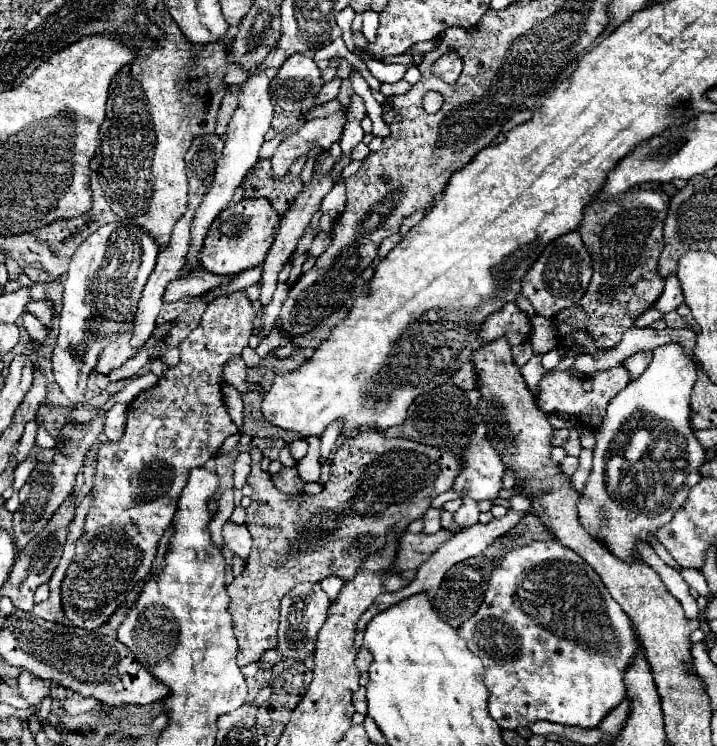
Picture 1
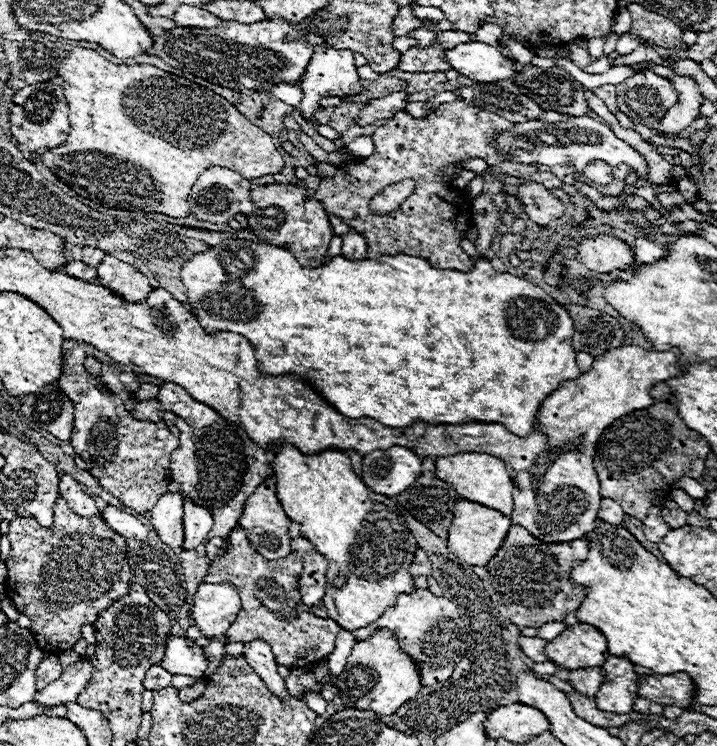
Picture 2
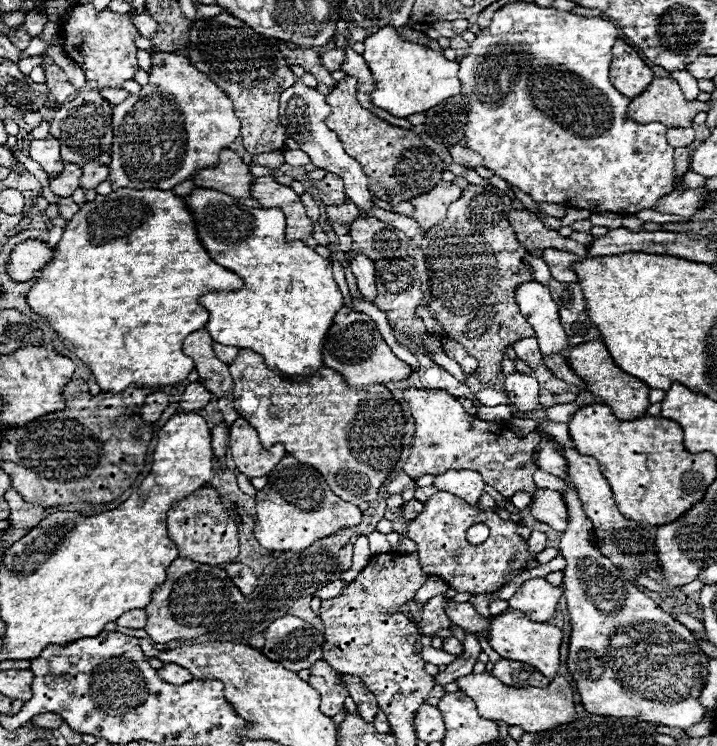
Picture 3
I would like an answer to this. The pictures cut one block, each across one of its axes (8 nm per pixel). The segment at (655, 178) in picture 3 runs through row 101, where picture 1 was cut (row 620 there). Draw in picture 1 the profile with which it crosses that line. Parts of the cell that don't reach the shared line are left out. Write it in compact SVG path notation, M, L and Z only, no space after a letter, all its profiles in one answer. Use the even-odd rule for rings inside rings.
M548 540L548 542L534 542L530 546L522 546L514 552L510 552L500 566L492 572L490 580L488 580L488 590L482 598L480 608L476 610L476 614L472 618L468 618L462 626L460 626L460 634L468 640L468 648L480 656L480 660L486 664L486 672L484 672L484 682L490 690L490 698L488 698L488 708L490 708L490 716L508 730L514 730L518 726L528 726L530 722L536 720L550 720L550 722L558 722L558 724L570 724L570 726L582 726L582 728L596 728L600 724L600 720L606 716L606 712L610 708L614 708L624 696L626 696L626 688L624 688L624 670L630 664L630 660L634 658L636 652L636 640L630 628L630 618L626 616L626 612L616 604L616 600L608 594L606 586L602 584L602 580L598 578L598 574L592 570L590 564L586 564L576 552L572 552L570 548L564 548L562 544L558 544L556 540Z

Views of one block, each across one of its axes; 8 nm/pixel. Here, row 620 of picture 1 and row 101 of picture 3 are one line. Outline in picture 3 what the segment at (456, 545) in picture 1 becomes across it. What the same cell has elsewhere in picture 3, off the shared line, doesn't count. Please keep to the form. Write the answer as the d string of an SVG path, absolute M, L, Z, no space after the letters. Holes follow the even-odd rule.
M350 46L344 48L344 64L342 64L342 72L346 72L348 76L354 76L358 80L358 102L364 106L364 108L372 108L372 104L368 102L370 100L370 92L374 88L374 78L372 78L372 72L368 70L364 58L360 54L356 54Z

